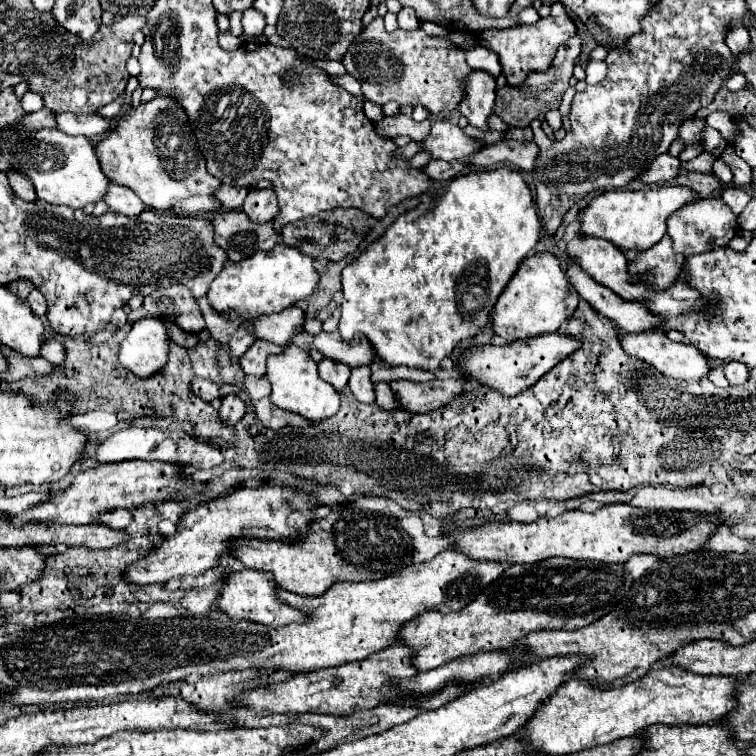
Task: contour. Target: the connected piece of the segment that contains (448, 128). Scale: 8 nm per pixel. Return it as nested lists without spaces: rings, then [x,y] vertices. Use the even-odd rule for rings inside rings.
[[[450,120],[432,122],[430,134],[426,136],[426,140],[420,142],[420,150],[428,152],[432,156],[432,160],[436,160],[436,158],[440,158],[440,160],[454,160],[454,158],[466,160],[466,156],[470,156],[472,152],[476,152],[482,146],[484,144],[468,138]]]

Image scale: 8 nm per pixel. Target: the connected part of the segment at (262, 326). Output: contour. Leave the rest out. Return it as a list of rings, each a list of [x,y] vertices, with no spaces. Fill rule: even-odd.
[[[292,306],[272,316],[260,316],[258,320],[254,320],[252,332],[260,340],[270,340],[278,346],[290,346],[292,338],[298,332],[304,332],[302,328],[304,320],[306,320],[306,314],[300,308]]]

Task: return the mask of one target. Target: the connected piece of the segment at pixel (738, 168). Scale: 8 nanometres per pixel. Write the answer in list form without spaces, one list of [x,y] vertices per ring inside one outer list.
[[[728,138],[726,150],[720,154],[720,160],[724,160],[726,166],[732,170],[732,174],[734,174],[734,184],[738,184],[738,186],[748,186],[748,184],[752,182],[752,168],[750,168],[742,158],[738,158],[738,156],[734,154],[734,148],[732,148],[732,144],[730,144],[730,138]]]

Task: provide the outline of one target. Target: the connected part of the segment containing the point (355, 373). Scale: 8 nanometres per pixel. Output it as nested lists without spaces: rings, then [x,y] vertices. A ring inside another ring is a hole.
[[[370,366],[352,368],[348,386],[350,386],[352,394],[356,396],[356,400],[360,400],[364,404],[372,404],[374,402],[374,384],[370,380]]]

